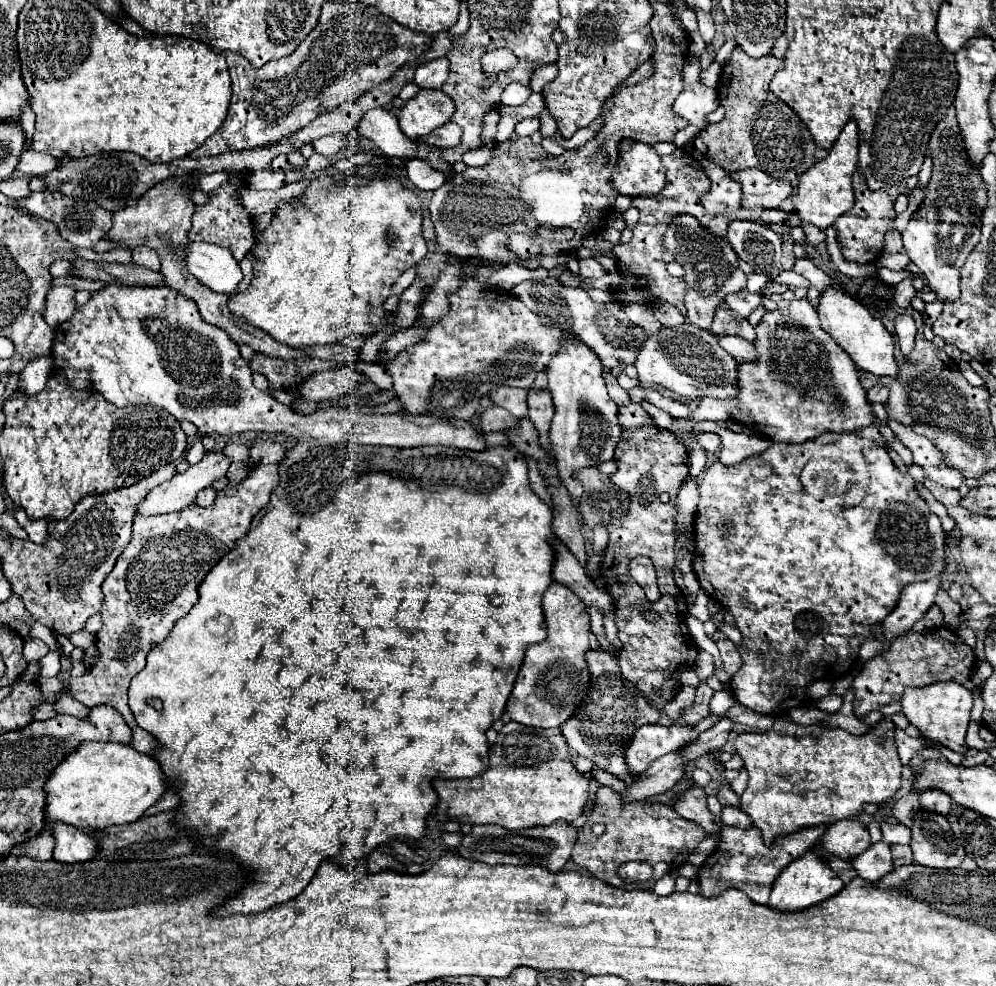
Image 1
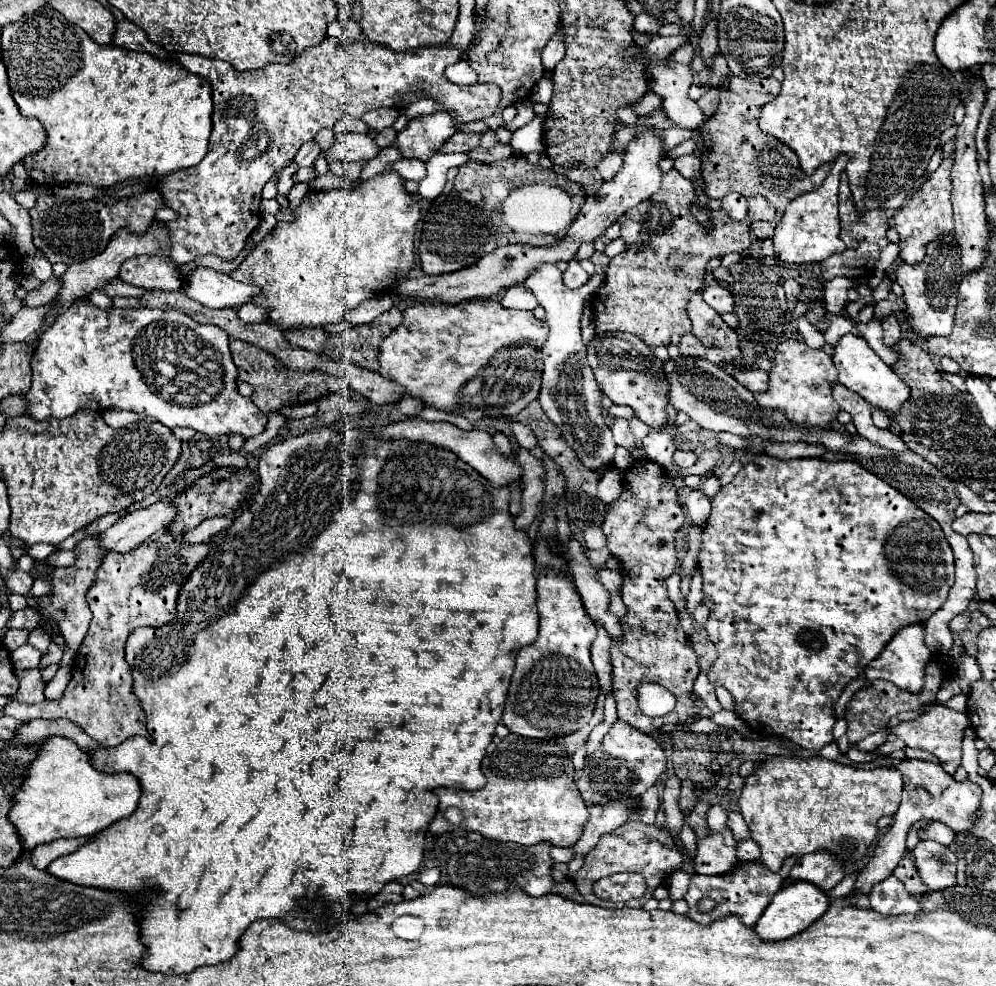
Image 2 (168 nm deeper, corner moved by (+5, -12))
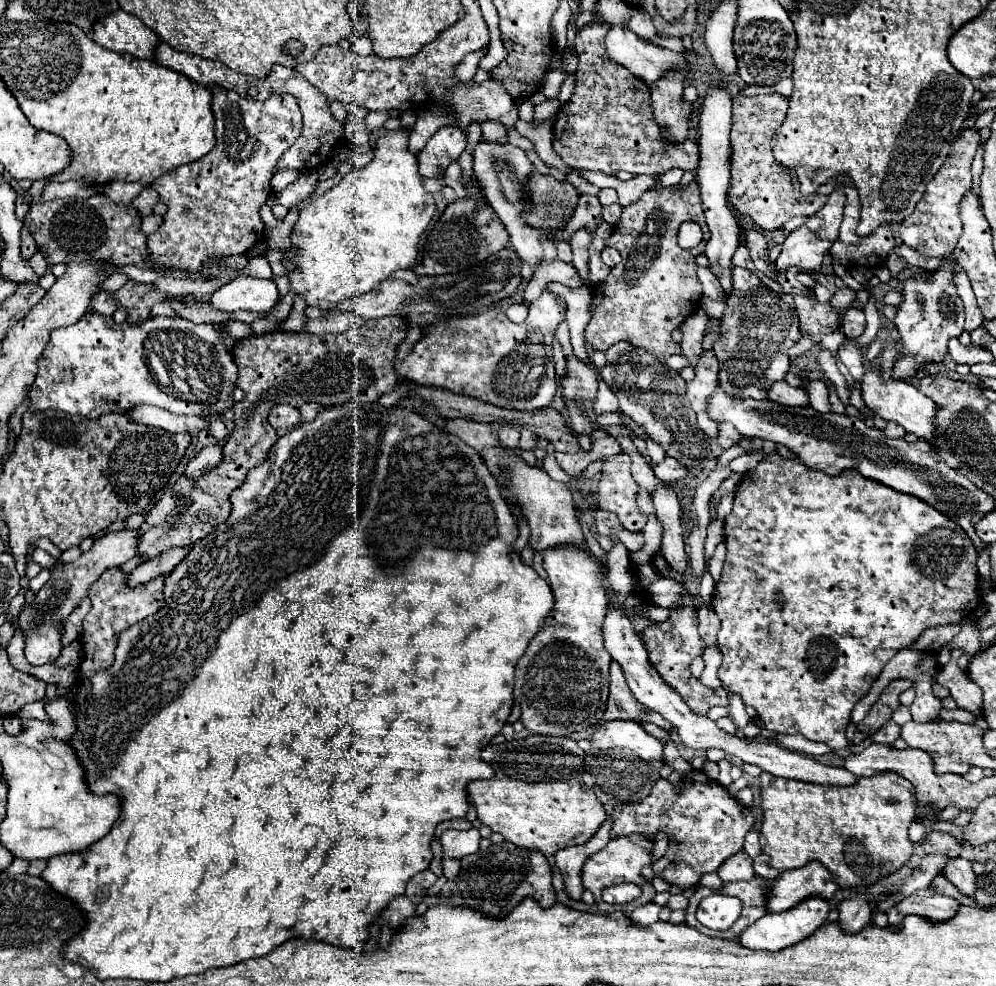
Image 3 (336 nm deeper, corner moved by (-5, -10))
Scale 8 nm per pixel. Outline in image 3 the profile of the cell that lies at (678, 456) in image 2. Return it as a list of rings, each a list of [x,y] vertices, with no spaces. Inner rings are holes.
[[[665,457],[659,465],[655,465],[653,473],[655,473],[655,477],[659,475],[659,479],[663,479],[663,481],[671,481],[671,483],[675,483],[675,481],[683,479],[683,477],[689,473],[689,469],[683,467],[681,461],[671,459],[671,457]]]

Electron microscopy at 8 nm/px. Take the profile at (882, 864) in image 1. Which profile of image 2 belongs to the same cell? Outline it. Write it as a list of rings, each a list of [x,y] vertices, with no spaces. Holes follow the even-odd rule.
[[[895,875],[881,881],[881,885],[875,885],[873,893],[869,895],[869,901],[871,901],[871,909],[883,915],[921,911],[919,901],[911,893],[907,893],[905,885]]]

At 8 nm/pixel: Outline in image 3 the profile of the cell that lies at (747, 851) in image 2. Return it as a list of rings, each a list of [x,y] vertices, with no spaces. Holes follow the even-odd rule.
[[[759,853],[757,857],[753,857],[753,867],[755,867],[755,873],[765,879],[777,879],[781,875],[779,871],[775,871],[769,865],[769,855],[765,855],[765,853]]]

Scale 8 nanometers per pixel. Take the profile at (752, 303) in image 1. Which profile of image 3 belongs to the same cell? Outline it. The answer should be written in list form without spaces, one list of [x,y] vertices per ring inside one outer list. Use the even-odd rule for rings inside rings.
[[[699,267],[699,269],[697,269],[697,275],[699,275],[699,281],[701,281],[701,285],[703,285],[703,293],[705,293],[709,299],[715,299],[715,301],[725,301],[725,299],[727,299],[727,293],[723,291],[719,279],[715,279],[715,275],[711,275],[711,269]]]

